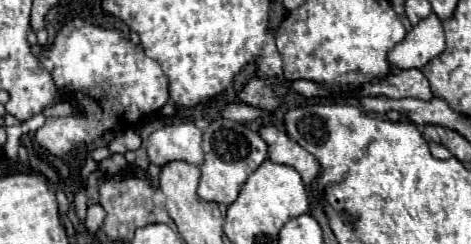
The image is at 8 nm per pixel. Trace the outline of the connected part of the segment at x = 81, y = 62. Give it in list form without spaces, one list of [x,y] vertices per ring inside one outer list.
[[[75,18],[71,22],[67,22],[57,38],[55,38],[55,46],[51,50],[33,46],[33,54],[41,60],[41,64],[51,72],[55,86],[57,88],[71,88],[75,92],[75,100],[81,106],[81,112],[77,116],[69,116],[69,118],[47,118],[45,126],[37,130],[35,138],[37,142],[47,148],[49,152],[53,152],[55,156],[69,152],[71,148],[75,148],[79,142],[91,144],[93,140],[97,140],[103,132],[107,130],[125,130],[125,128],[133,128],[141,116],[157,112],[161,106],[167,104],[169,100],[169,92],[167,92],[167,76],[161,72],[161,66],[147,58],[143,54],[143,48],[135,48],[129,40],[125,40],[117,30],[99,30],[93,24]]]

